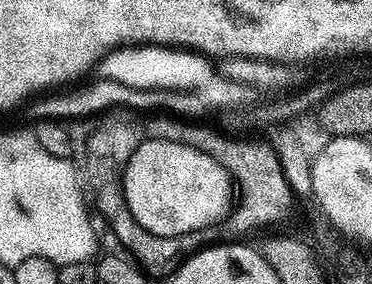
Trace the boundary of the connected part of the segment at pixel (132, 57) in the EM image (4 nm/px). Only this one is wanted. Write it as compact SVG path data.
M125 45L109 51L96 66L97 76L130 85L136 88L209 88L211 81L220 75L213 60L201 52L191 49L173 48L167 45Z

